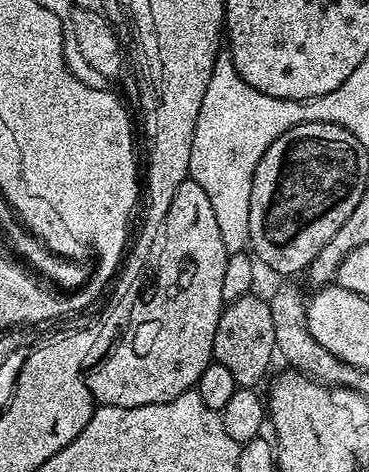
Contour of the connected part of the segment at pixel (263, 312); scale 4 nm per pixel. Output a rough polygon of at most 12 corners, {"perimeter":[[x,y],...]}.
{"perimeter":[[242,295],[213,333],[214,362],[258,388],[277,355],[271,305]]}

